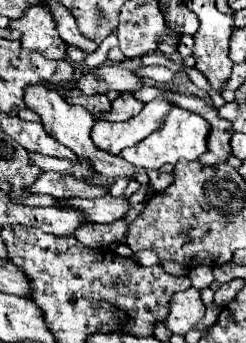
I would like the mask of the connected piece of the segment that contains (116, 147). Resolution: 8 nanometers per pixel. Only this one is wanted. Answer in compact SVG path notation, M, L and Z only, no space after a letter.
M153 100L151 104L145 104L143 110L125 122L105 122L97 120L91 136L93 144L97 148L103 148L109 154L121 154L123 148L135 146L139 140L149 136L161 126L163 116L171 110L173 106L167 100Z

